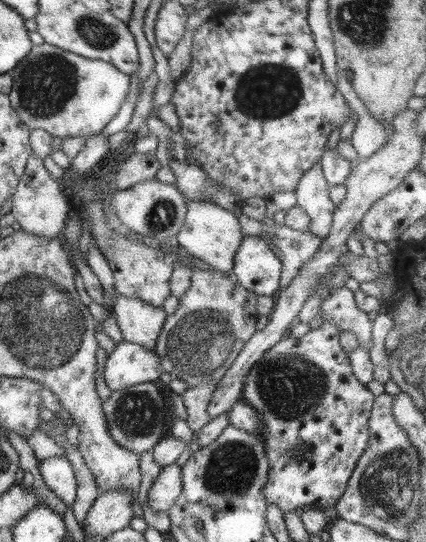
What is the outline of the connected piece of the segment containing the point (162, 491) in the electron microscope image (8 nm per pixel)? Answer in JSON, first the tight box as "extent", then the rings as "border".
{"extent":[147,464,183,512],"border":[[[176,464],[162,467],[148,491],[147,505],[156,512],[165,512],[177,502],[181,490],[183,490],[181,467]]]}

